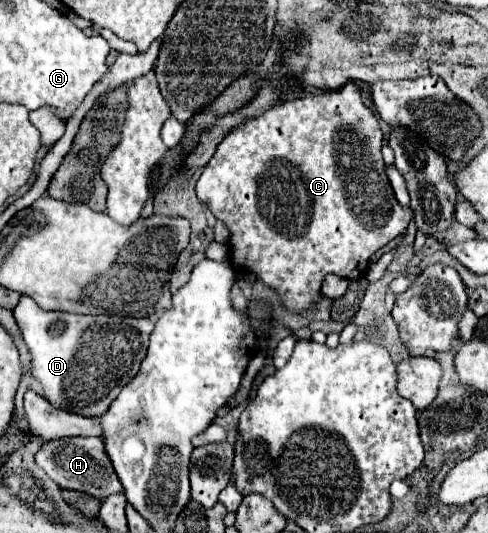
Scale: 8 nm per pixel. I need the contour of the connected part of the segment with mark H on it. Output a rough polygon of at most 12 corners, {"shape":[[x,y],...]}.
{"shape":[[56,438],[36,464],[60,488],[122,492],[100,438]]}

